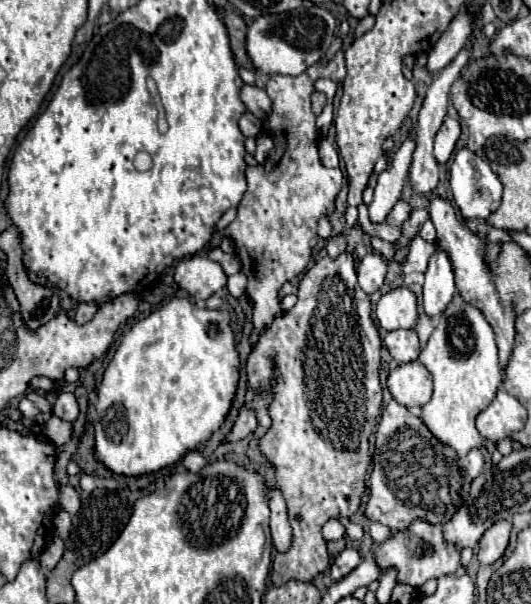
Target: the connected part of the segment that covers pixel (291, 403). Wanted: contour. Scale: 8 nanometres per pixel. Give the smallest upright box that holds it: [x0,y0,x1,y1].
[246,252,382,586]

